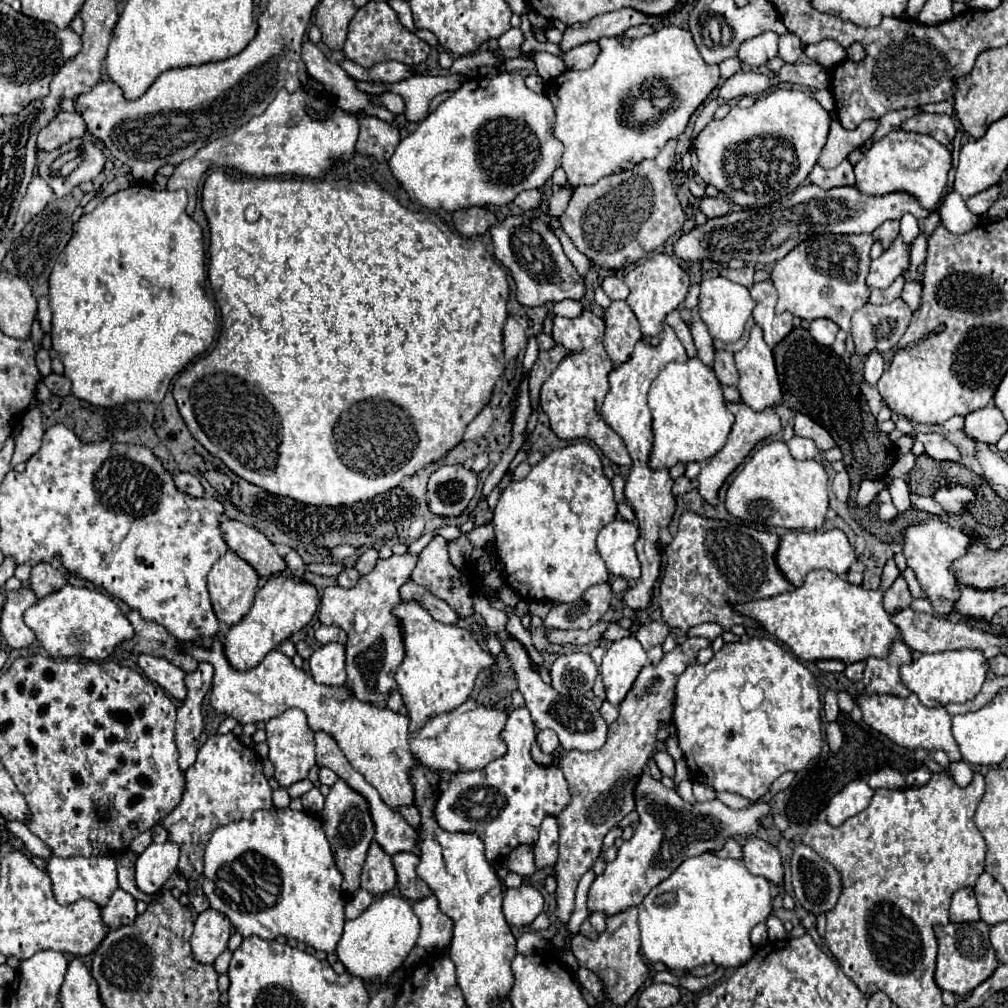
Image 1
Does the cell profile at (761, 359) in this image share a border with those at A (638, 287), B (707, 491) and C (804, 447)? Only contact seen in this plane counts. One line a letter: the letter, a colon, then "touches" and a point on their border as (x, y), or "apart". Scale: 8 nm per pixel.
A: apart
B: touches (752, 408)
C: apart

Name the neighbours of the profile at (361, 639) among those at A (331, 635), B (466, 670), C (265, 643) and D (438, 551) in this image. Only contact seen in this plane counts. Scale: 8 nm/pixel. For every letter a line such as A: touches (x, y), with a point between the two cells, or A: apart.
A: touches (340, 628)
B: touches (402, 643)
C: touches (319, 602)
D: touches (414, 567)

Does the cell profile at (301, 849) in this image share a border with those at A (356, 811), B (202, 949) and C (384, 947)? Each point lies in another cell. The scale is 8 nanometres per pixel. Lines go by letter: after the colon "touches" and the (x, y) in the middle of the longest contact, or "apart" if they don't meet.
A: touches (333, 858)
B: touches (225, 915)
C: touches (341, 936)

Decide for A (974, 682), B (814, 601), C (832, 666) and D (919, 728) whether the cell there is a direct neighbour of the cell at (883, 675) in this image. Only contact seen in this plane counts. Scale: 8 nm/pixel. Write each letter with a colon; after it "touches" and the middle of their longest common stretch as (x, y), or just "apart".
A: touches (901, 678)
B: touches (885, 656)
C: apart
D: touches (887, 694)

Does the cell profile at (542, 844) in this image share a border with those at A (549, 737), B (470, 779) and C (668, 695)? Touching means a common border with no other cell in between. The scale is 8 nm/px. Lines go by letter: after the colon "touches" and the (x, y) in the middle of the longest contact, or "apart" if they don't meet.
A: apart
B: touches (540, 825)
C: touches (557, 840)

